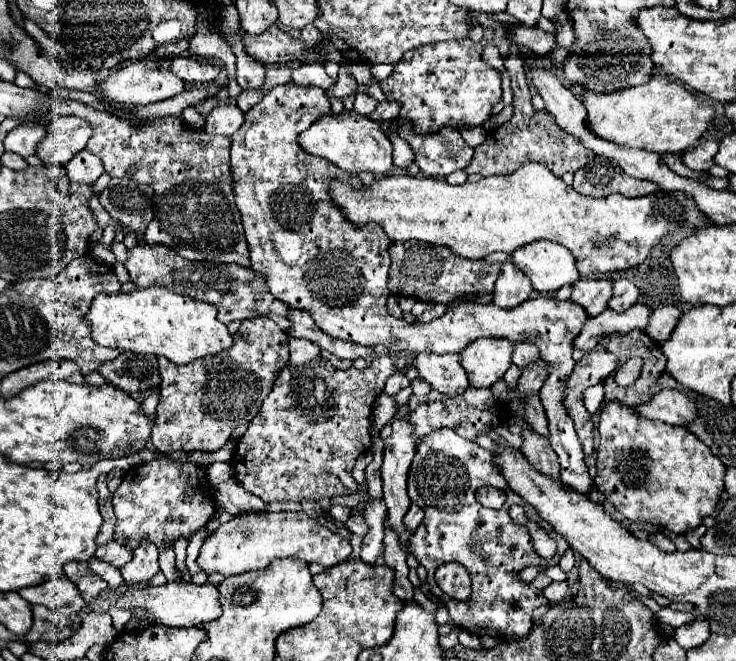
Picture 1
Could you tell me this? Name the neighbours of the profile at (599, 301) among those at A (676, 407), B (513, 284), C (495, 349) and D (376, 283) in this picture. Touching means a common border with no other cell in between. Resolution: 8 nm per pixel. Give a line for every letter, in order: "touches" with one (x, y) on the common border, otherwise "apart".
A: apart
B: apart
C: apart
D: touches (580, 306)

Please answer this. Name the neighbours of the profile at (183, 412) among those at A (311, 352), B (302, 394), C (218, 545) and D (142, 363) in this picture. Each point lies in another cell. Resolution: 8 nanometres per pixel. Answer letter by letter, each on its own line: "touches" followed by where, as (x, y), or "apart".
A: touches (288, 350)
B: touches (269, 393)
C: apart
D: touches (158, 372)

